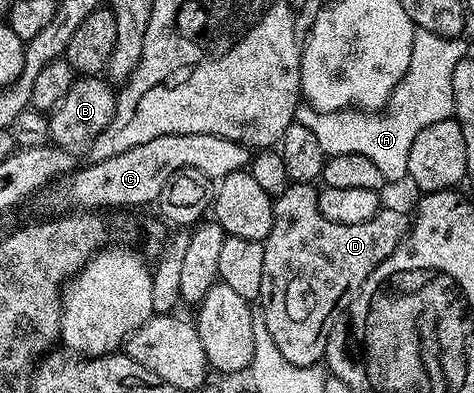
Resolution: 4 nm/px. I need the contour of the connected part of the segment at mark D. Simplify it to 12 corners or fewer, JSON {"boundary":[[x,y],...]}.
{"boundary":[[319,190],[272,199],[259,310],[279,352],[324,359],[333,327],[410,215],[325,218]]}

